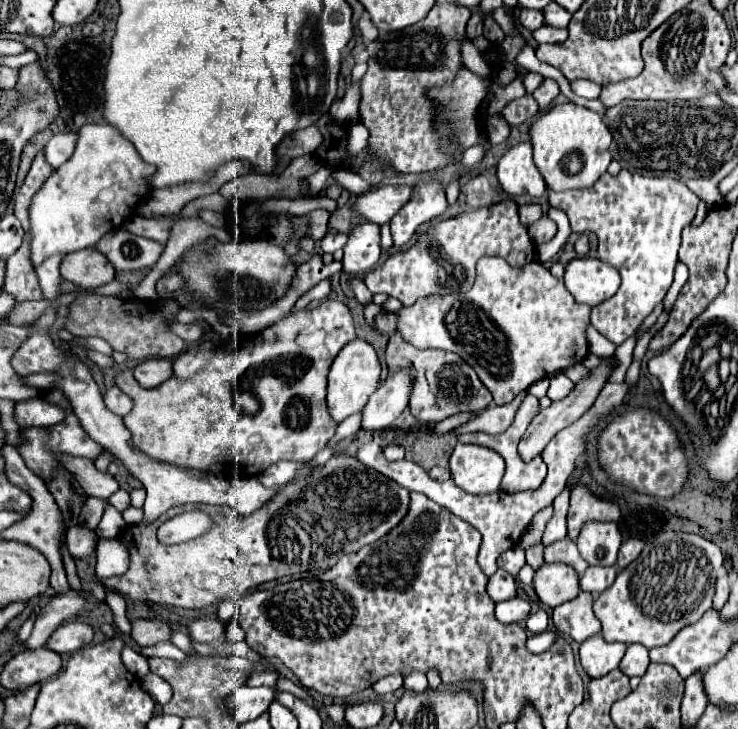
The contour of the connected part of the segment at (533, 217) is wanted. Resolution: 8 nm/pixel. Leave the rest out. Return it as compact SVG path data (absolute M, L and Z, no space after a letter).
M538 203L520 205L520 207L518 207L518 211L520 211L520 221L522 221L524 225L530 225L532 221L538 221L538 219L542 217L542 209L540 209L540 205L538 205Z

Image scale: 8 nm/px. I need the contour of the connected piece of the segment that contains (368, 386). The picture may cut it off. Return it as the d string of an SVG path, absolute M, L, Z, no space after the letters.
M364 339L350 341L334 359L328 375L328 409L332 413L334 421L344 421L352 413L360 413L364 405L368 403L370 395L376 391L380 383L380 371L382 365L378 361L378 355L374 347Z

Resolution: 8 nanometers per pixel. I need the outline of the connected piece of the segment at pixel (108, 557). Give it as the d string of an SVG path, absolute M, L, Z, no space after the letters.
M120 539L98 541L96 555L98 555L96 575L100 579L126 573L128 563L130 563L130 557L128 557L128 549L124 549L124 545L120 543Z

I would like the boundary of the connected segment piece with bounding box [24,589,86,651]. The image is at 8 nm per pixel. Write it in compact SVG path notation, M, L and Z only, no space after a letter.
M70 589L68 593L56 595L50 599L50 603L40 611L40 615L36 617L34 629L30 633L30 637L24 641L26 649L40 649L46 645L48 637L54 633L54 629L68 617L74 617L82 607L86 605L84 597Z

